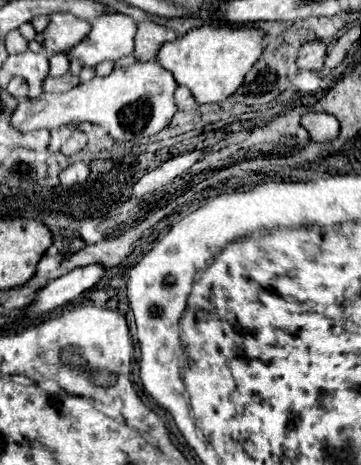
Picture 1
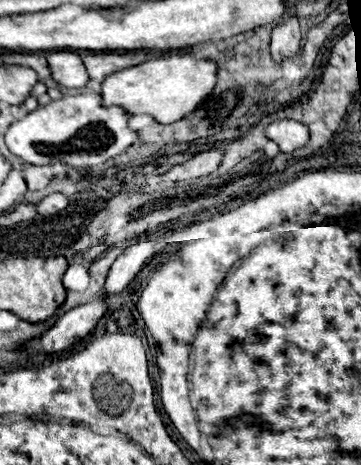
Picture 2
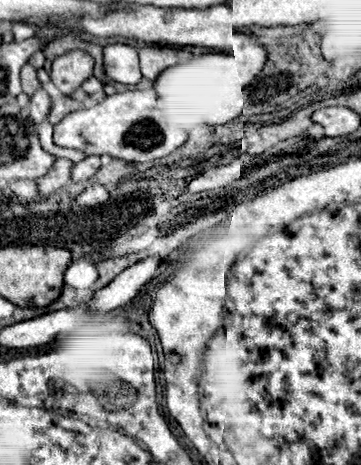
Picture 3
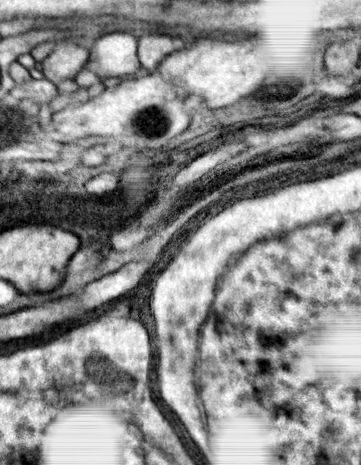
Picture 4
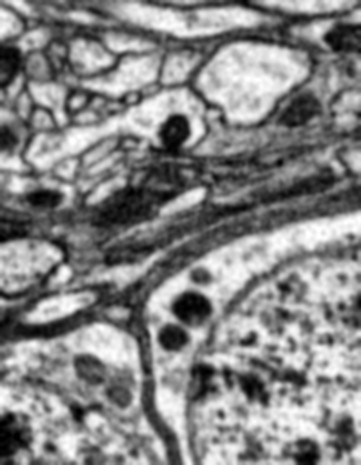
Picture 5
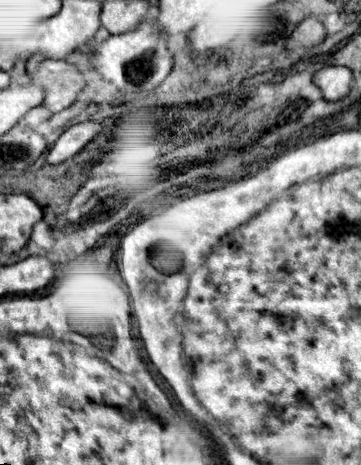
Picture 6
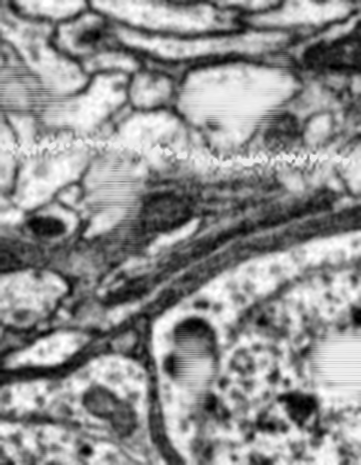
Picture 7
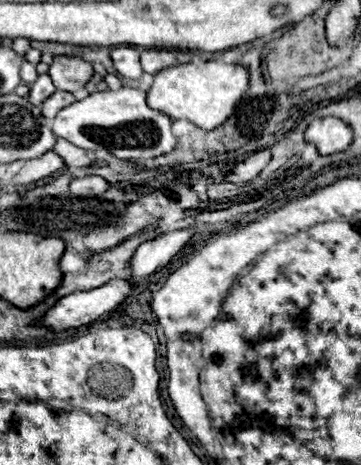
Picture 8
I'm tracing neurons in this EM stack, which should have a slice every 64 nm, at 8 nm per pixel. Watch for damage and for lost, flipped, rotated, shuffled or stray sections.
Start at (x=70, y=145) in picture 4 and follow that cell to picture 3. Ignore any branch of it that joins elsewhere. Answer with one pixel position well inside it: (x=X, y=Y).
(x=60, y=175)

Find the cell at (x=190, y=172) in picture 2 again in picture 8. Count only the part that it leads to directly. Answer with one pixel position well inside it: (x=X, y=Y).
(x=246, y=171)

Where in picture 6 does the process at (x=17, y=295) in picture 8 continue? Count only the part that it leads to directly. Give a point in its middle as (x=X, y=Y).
(x=0, y=225)

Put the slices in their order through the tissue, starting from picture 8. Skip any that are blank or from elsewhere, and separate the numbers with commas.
8, 2, 3, 4, 1, 5, 7, 6

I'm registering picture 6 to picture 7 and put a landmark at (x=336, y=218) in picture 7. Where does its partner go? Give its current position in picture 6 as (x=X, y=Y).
(x=305, y=128)

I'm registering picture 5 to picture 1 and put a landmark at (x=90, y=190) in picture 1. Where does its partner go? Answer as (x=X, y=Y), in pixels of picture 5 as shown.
(x=123, y=201)

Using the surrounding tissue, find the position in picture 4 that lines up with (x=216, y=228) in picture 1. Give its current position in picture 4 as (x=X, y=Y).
(x=238, y=233)

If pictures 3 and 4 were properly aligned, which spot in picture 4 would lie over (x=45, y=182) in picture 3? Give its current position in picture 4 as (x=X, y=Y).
(x=53, y=165)

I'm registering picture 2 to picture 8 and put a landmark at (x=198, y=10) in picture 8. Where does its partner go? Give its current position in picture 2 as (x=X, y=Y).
(x=154, y=10)

